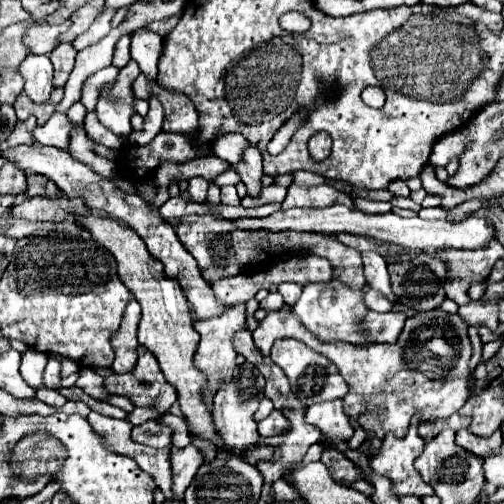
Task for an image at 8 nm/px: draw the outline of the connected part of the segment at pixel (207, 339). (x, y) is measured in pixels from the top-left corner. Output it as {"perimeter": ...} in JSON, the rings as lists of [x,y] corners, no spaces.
{"perimeter":[[[238,303],[230,309],[226,309],[220,317],[214,319],[202,319],[194,323],[194,329],[200,333],[200,345],[194,357],[194,365],[206,373],[208,377],[208,389],[206,389],[206,403],[212,407],[212,397],[220,387],[220,381],[228,381],[232,377],[232,371],[236,367],[236,351],[234,351],[234,335],[238,331],[246,329],[246,311],[244,303]]]}

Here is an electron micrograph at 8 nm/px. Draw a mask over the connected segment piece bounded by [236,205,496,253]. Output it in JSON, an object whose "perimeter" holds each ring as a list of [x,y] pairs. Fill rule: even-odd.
{"perimeter":[[[332,205],[326,209],[288,209],[288,211],[276,211],[270,217],[264,219],[236,219],[240,229],[264,229],[264,231],[318,231],[328,235],[338,233],[352,233],[362,235],[368,239],[374,239],[378,243],[386,245],[398,245],[408,251],[438,251],[438,249],[482,249],[490,241],[496,241],[496,229],[486,219],[468,217],[460,223],[452,221],[424,221],[420,217],[404,219],[394,213],[388,215],[364,215],[358,209],[348,209],[346,205]]]}

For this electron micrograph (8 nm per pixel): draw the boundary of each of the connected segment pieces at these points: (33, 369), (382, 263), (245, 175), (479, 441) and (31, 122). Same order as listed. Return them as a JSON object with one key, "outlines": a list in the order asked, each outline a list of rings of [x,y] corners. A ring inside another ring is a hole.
{"outlines":[[[[28,349],[26,353],[22,353],[22,367],[20,367],[20,373],[24,377],[26,383],[30,383],[32,387],[40,389],[44,387],[44,369],[46,369],[46,363],[48,363],[48,355],[42,355],[42,353],[36,353],[32,349]]],[[[364,251],[362,259],[364,259],[366,283],[372,289],[378,289],[380,293],[384,293],[390,301],[396,301],[396,295],[390,289],[390,275],[386,271],[386,259],[380,253],[374,253],[374,251]]],[[[248,145],[242,153],[242,159],[234,165],[230,165],[230,169],[238,171],[238,175],[244,179],[246,187],[248,187],[248,193],[254,197],[260,193],[262,185],[260,185],[260,179],[262,179],[262,155],[256,147]]],[[[462,429],[462,431],[456,431],[456,443],[460,447],[464,447],[466,451],[478,455],[478,457],[486,457],[486,455],[492,455],[492,453],[500,451],[502,433],[496,431],[490,437],[478,437],[478,435],[470,433],[468,429]]],[[[30,116],[26,121],[18,121],[14,131],[8,137],[8,147],[18,147],[18,145],[34,145],[34,137],[32,131],[36,129],[37,120],[34,116]]]]}

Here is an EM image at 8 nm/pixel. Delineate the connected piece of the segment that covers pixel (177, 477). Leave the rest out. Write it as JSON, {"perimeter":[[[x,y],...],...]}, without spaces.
{"perimeter":[[[188,445],[184,449],[172,447],[170,451],[170,461],[172,461],[172,473],[174,473],[174,485],[172,491],[176,493],[178,499],[182,499],[180,495],[184,495],[186,487],[190,485],[190,481],[194,479],[198,467],[204,463],[204,455],[198,447]]]}

